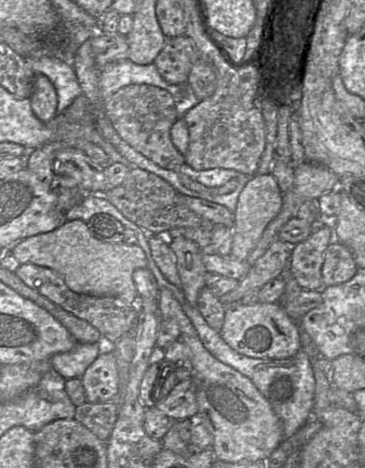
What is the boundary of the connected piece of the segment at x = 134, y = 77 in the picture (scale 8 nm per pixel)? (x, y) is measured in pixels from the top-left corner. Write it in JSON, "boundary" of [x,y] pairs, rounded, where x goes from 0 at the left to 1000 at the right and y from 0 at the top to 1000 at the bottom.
{"boundary":[[[340,124],[334,128],[310,130],[282,145],[274,147],[271,171],[268,171],[268,190],[279,209],[279,226],[282,212],[293,212],[310,199],[315,199],[332,186],[362,182],[362,179],[405,179],[436,186],[438,190],[449,190],[460,194],[466,186],[477,186],[477,179],[466,179],[449,171],[449,167],[438,160],[430,150],[430,143],[422,135],[381,139],[351,124]]]}

